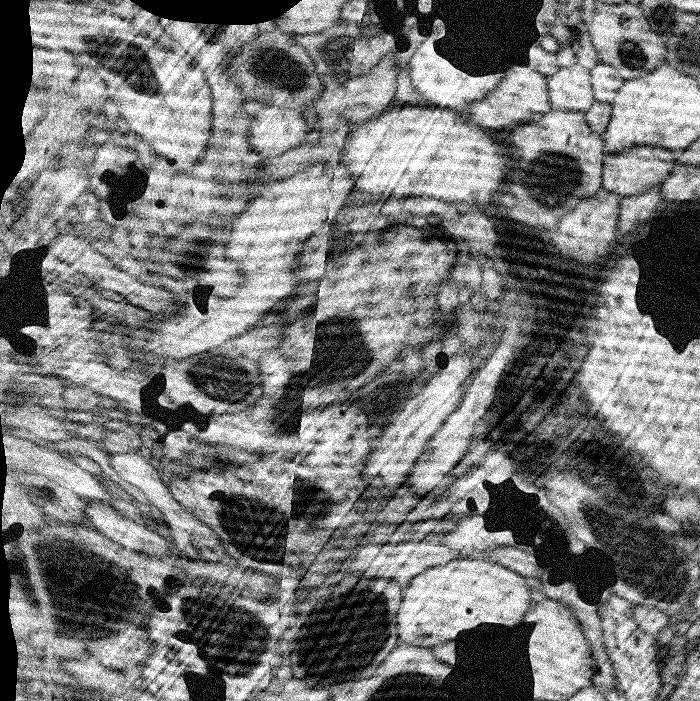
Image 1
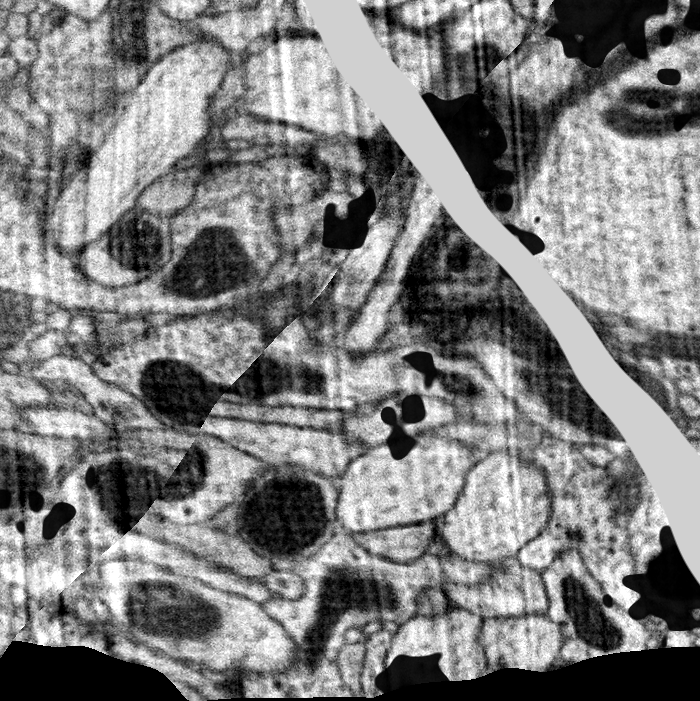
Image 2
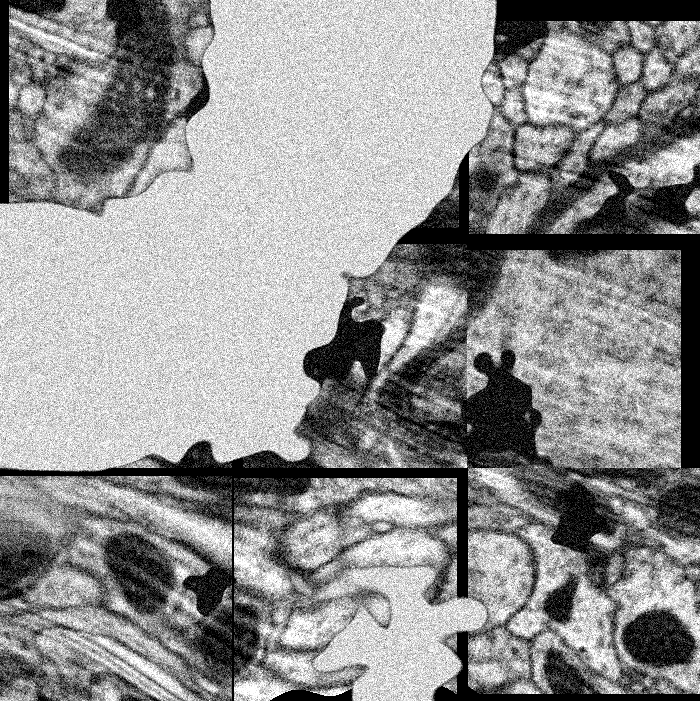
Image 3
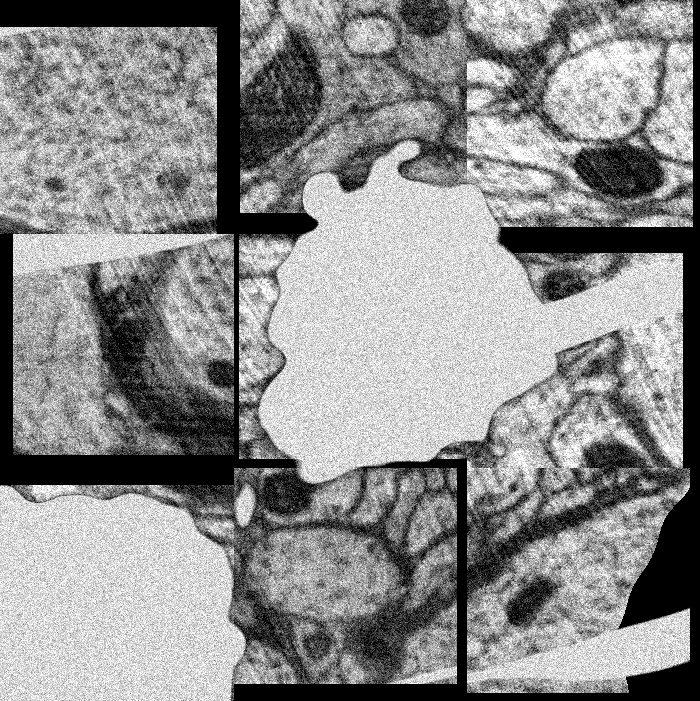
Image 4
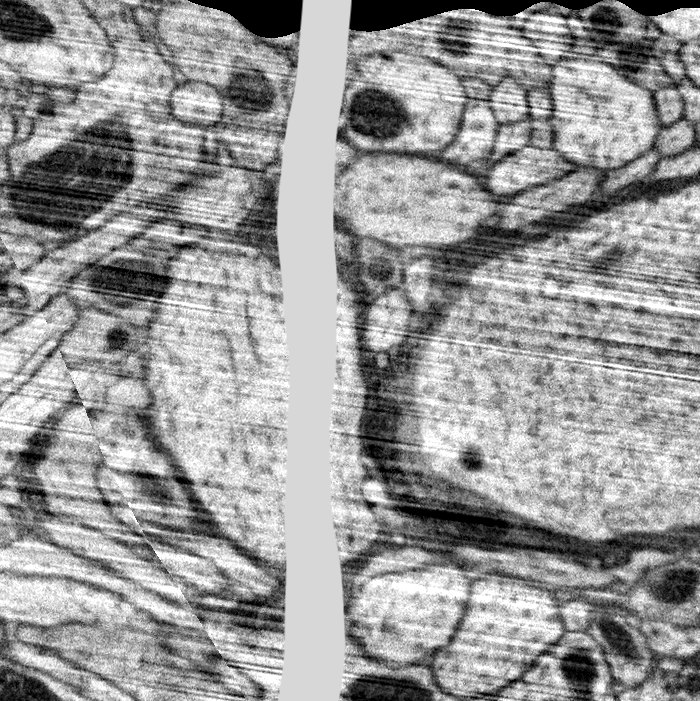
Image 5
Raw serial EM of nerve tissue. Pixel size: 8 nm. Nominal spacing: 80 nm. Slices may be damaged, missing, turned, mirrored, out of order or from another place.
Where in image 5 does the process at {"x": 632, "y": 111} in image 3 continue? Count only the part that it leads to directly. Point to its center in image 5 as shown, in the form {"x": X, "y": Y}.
{"x": 675, "y": 140}

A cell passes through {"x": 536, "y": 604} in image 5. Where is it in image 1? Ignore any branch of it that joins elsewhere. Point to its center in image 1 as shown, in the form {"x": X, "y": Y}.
{"x": 554, "y": 653}

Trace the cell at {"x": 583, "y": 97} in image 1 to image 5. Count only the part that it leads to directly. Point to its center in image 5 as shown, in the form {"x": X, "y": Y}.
{"x": 511, "y": 102}

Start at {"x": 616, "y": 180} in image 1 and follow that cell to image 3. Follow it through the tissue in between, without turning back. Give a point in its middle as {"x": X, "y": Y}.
{"x": 545, "y": 148}

